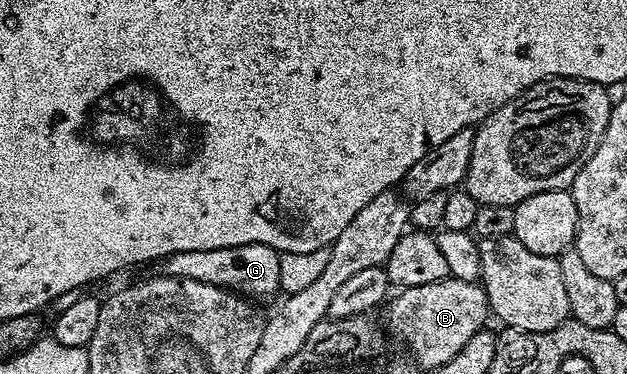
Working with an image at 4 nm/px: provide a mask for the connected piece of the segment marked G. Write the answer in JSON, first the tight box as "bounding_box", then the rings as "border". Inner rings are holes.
{"bounding_box":[164,243,280,300],"border":[[[259,243],[176,253],[166,256],[164,266],[165,274],[225,287],[243,297],[253,297],[255,300],[262,299],[265,295],[279,294],[280,291],[280,254],[268,245]]]}

